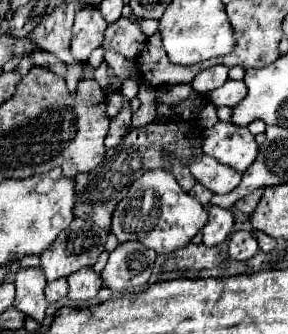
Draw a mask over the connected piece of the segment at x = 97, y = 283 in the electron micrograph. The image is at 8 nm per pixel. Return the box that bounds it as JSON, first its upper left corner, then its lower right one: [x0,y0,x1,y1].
[67,267,103,301]

